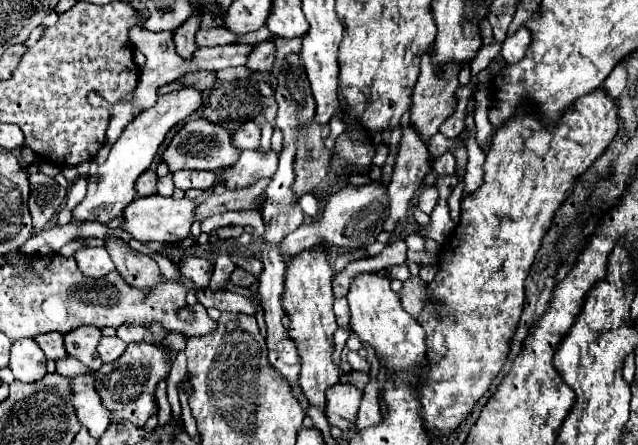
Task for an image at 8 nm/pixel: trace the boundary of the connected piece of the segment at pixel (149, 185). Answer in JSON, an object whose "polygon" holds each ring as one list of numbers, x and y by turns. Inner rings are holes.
{"polygon":[[146,170,146,172,138,178,138,182,136,182,136,192,138,192,138,196,154,194,154,192,156,192,156,182,158,182,156,170]]}

